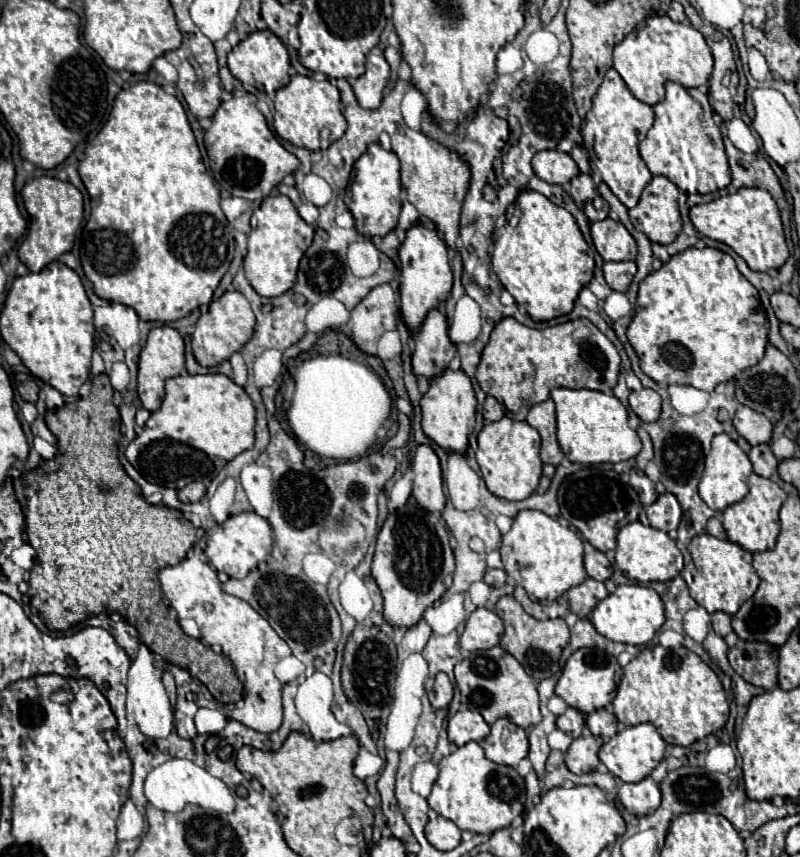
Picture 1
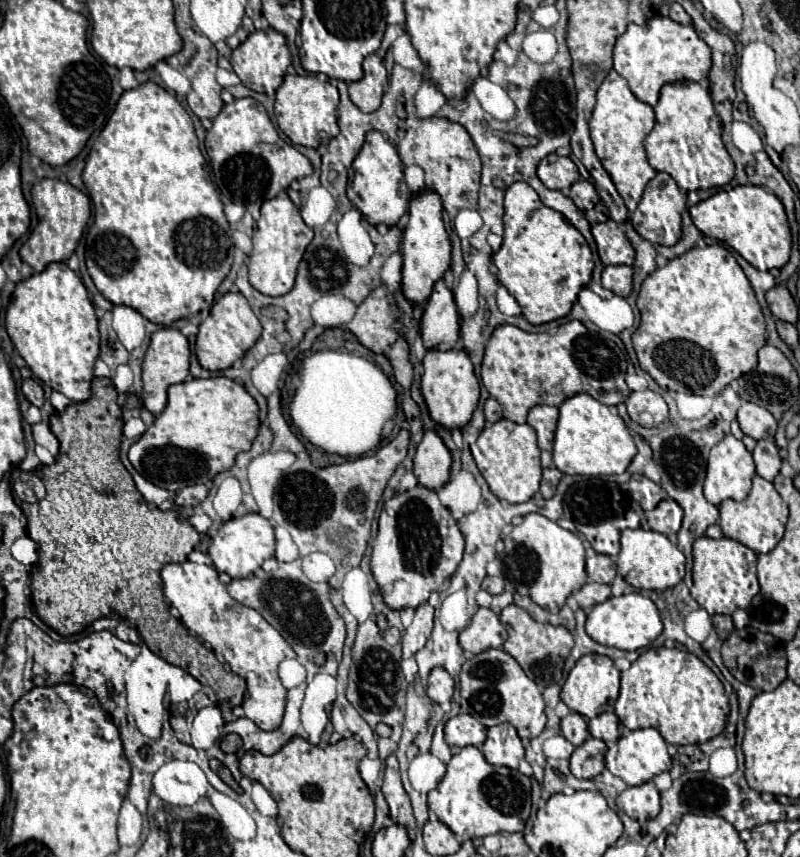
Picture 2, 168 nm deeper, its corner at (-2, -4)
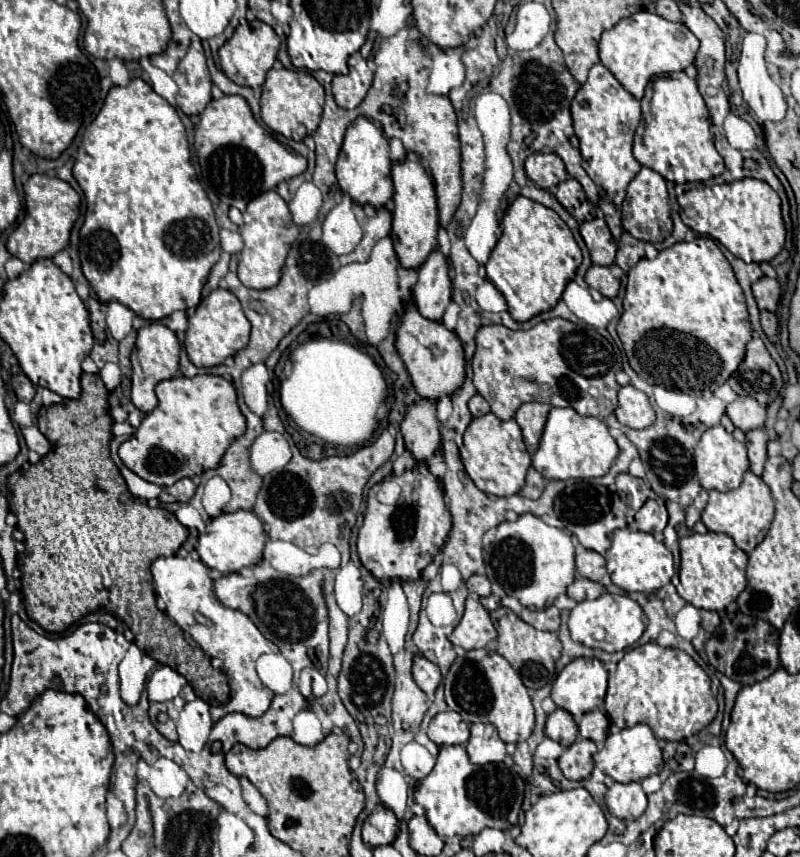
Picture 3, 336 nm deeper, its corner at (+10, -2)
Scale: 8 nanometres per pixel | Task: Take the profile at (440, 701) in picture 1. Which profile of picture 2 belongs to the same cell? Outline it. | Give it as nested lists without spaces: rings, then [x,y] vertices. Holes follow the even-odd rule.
[[[432,669],[430,675],[428,675],[428,697],[436,703],[444,703],[444,701],[450,701],[452,693],[454,693],[454,679],[448,675],[446,669]]]

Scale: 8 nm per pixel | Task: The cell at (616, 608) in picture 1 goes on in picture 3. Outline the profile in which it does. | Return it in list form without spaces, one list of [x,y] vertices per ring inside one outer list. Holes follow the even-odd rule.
[[[602,593],[598,599],[578,603],[570,611],[570,619],[568,619],[568,629],[574,641],[608,653],[622,651],[634,645],[642,637],[644,627],[646,627],[646,619],[642,607],[628,595],[612,595],[612,593]]]

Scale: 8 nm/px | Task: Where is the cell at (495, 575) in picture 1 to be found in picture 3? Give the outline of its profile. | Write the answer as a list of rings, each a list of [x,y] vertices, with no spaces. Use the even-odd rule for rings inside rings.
[[[472,575],[472,577],[466,581],[466,585],[468,585],[468,591],[476,593],[478,597],[490,595],[490,581],[488,581],[488,577],[484,577],[484,575]]]

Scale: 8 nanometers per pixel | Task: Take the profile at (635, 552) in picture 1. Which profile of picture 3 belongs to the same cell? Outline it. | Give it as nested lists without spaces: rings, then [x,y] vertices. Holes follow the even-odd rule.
[[[630,529],[614,531],[612,547],[606,553],[606,569],[616,587],[624,591],[644,591],[644,593],[652,593],[668,585],[676,573],[672,553],[664,547],[662,541],[656,541],[650,533]]]

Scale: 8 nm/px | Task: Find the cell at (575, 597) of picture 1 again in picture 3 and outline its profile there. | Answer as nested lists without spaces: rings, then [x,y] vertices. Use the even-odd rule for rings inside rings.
[[[576,579],[570,587],[568,587],[568,597],[574,601],[584,601],[584,599],[596,599],[600,597],[600,593],[604,591],[604,587],[596,581],[590,579]]]

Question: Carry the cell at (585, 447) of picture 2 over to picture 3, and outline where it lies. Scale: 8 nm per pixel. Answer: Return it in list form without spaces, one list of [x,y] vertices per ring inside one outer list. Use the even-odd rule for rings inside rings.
[[[552,407],[532,467],[546,479],[590,479],[610,471],[618,445],[600,417],[582,417],[572,407]]]

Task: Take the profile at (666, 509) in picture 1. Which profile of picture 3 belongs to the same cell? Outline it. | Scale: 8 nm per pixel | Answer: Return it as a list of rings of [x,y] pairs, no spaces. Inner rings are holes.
[[[648,499],[636,513],[636,525],[640,531],[646,533],[664,531],[666,521],[668,521],[668,511],[660,499]]]

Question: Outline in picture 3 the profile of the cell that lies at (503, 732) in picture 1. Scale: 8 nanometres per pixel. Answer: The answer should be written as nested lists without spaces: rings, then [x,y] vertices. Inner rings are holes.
[[[474,723],[466,751],[471,763],[486,765],[502,763],[506,759],[506,743],[498,737],[498,731],[490,723]]]

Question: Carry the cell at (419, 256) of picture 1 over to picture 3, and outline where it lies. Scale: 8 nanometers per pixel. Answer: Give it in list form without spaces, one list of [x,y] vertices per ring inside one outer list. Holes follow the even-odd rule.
[[[414,159],[392,165],[394,179],[394,221],[392,221],[392,241],[398,261],[404,269],[418,269],[426,257],[436,249],[438,233],[438,207],[432,179],[428,177],[424,165]]]

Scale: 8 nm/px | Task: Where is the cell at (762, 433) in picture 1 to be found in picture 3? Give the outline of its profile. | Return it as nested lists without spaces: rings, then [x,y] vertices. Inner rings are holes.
[[[736,397],[736,401],[726,407],[726,415],[734,423],[734,427],[748,433],[752,429],[764,427],[766,407],[762,407],[758,401],[752,401],[752,397]]]

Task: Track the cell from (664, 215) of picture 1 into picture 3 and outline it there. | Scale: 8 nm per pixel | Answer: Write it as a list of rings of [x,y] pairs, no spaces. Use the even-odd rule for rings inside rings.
[[[642,167],[640,173],[632,179],[622,205],[622,227],[632,237],[646,243],[662,243],[666,237],[670,237],[672,219],[670,219],[670,205],[668,205],[668,189],[662,175],[658,175],[648,167]]]

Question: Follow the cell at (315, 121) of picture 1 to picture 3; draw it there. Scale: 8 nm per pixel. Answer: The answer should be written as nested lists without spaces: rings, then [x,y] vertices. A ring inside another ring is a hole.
[[[270,69],[266,75],[266,83],[262,87],[262,121],[276,133],[284,137],[292,137],[294,141],[302,141],[306,135],[312,135],[322,117],[324,105],[324,89],[318,81],[310,79],[310,83],[302,83],[302,77],[312,77],[300,71],[288,69]]]

